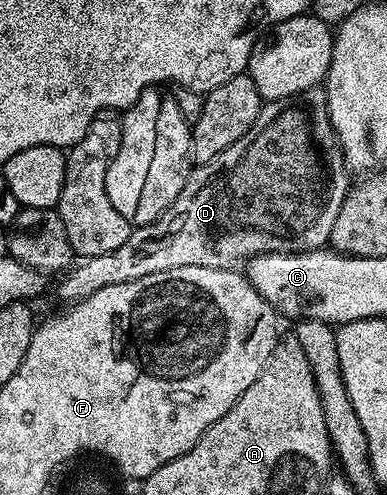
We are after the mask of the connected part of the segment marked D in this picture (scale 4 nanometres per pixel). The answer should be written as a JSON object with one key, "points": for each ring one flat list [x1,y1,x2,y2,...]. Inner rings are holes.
{"points":[[320,87,301,93,296,102,275,100,266,103,251,130,247,130,239,142,227,146,223,154,205,164,197,164,190,171,183,190,179,190,179,198,175,198,175,202,154,224,134,227,127,242,123,242,119,250,111,250,111,254,82,259,81,265,78,263,72,271,60,277,58,294,80,298,95,294,95,290,105,286,135,282,135,278,147,278,147,274,175,270,179,266,232,269,237,263,248,261,250,256,264,252,309,252,312,248,326,247,331,226,335,226,335,217,339,215,339,206,343,206,345,193,351,187,346,169,338,166,334,172,325,172,321,156,317,153,317,143,327,132,328,118,329,108]]}

